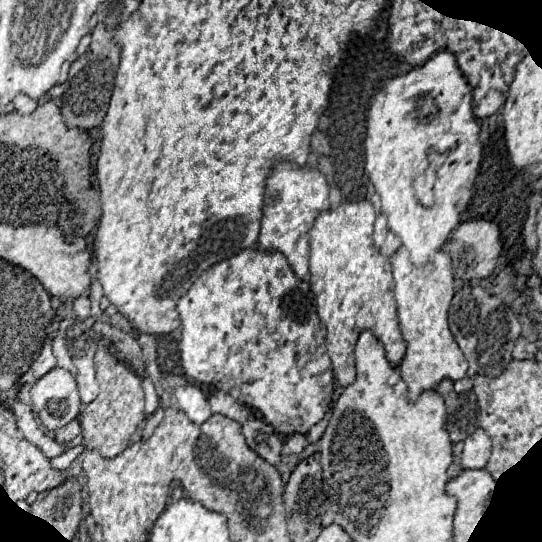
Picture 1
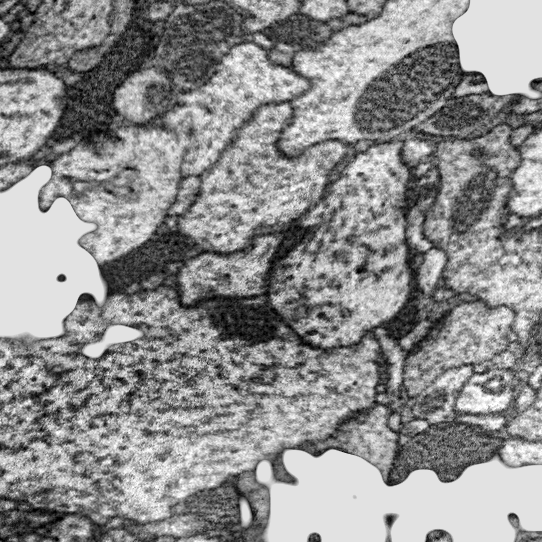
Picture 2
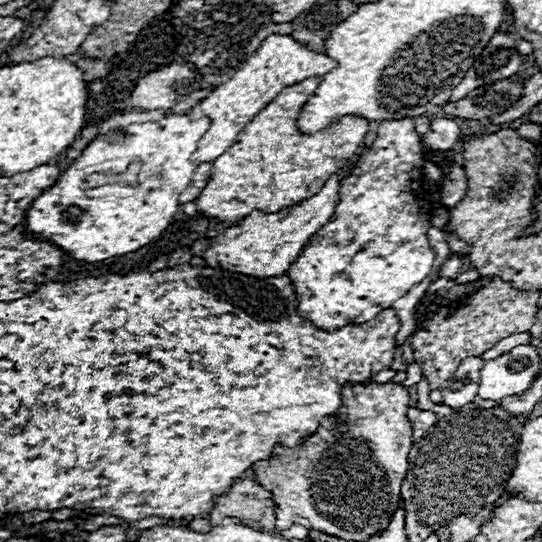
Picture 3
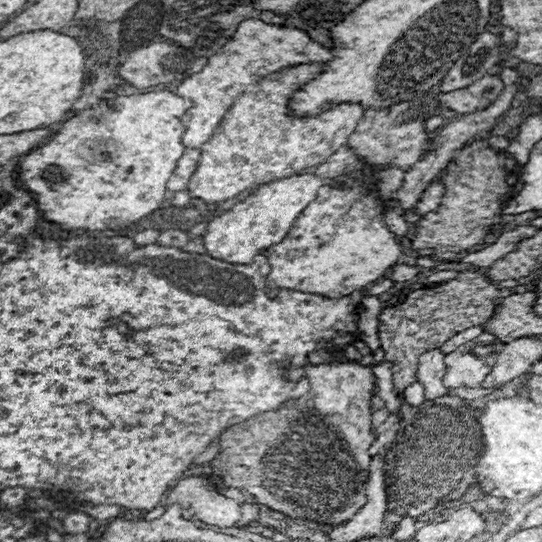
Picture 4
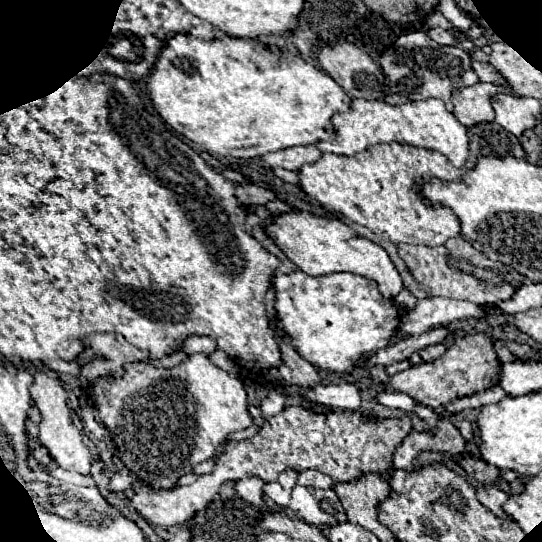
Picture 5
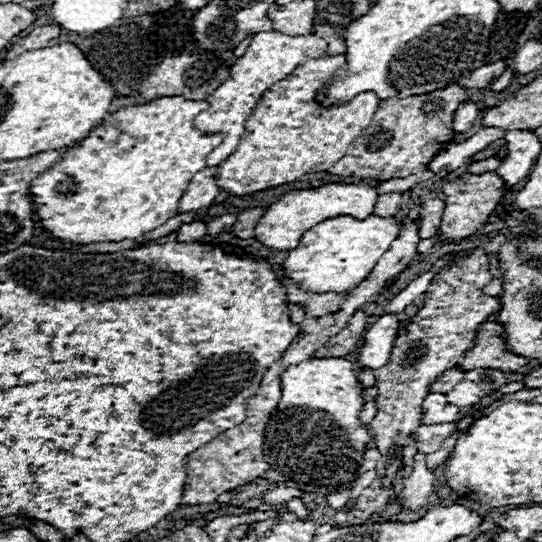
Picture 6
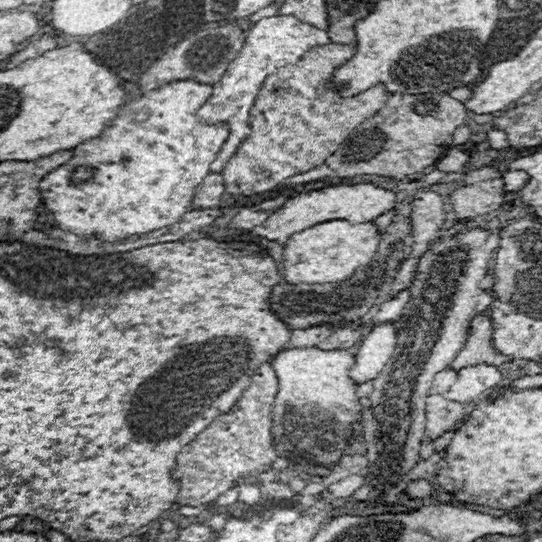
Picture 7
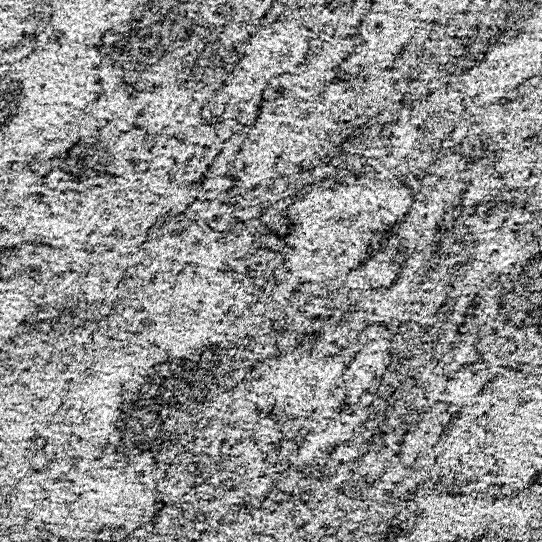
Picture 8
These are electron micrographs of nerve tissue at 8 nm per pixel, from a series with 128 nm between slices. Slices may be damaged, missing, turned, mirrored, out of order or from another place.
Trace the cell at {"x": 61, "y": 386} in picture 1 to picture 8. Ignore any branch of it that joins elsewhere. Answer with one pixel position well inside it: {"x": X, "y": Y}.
{"x": 463, "y": 382}

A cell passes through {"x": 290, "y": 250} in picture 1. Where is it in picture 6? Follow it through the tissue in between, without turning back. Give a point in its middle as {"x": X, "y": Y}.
{"x": 287, "y": 220}

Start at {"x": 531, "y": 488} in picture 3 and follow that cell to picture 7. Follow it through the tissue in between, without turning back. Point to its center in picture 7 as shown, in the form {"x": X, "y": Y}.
{"x": 509, "y": 452}

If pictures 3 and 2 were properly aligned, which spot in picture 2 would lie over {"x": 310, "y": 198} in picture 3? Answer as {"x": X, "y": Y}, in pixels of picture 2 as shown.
{"x": 307, "y": 211}

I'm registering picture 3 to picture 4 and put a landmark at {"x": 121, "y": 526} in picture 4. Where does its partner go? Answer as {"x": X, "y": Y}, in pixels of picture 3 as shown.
{"x": 161, "y": 539}

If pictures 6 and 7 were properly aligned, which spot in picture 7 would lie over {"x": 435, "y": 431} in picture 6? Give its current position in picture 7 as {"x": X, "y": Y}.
{"x": 436, "y": 432}

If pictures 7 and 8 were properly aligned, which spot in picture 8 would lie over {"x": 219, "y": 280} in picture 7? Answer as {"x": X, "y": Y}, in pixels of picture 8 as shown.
{"x": 220, "y": 284}

